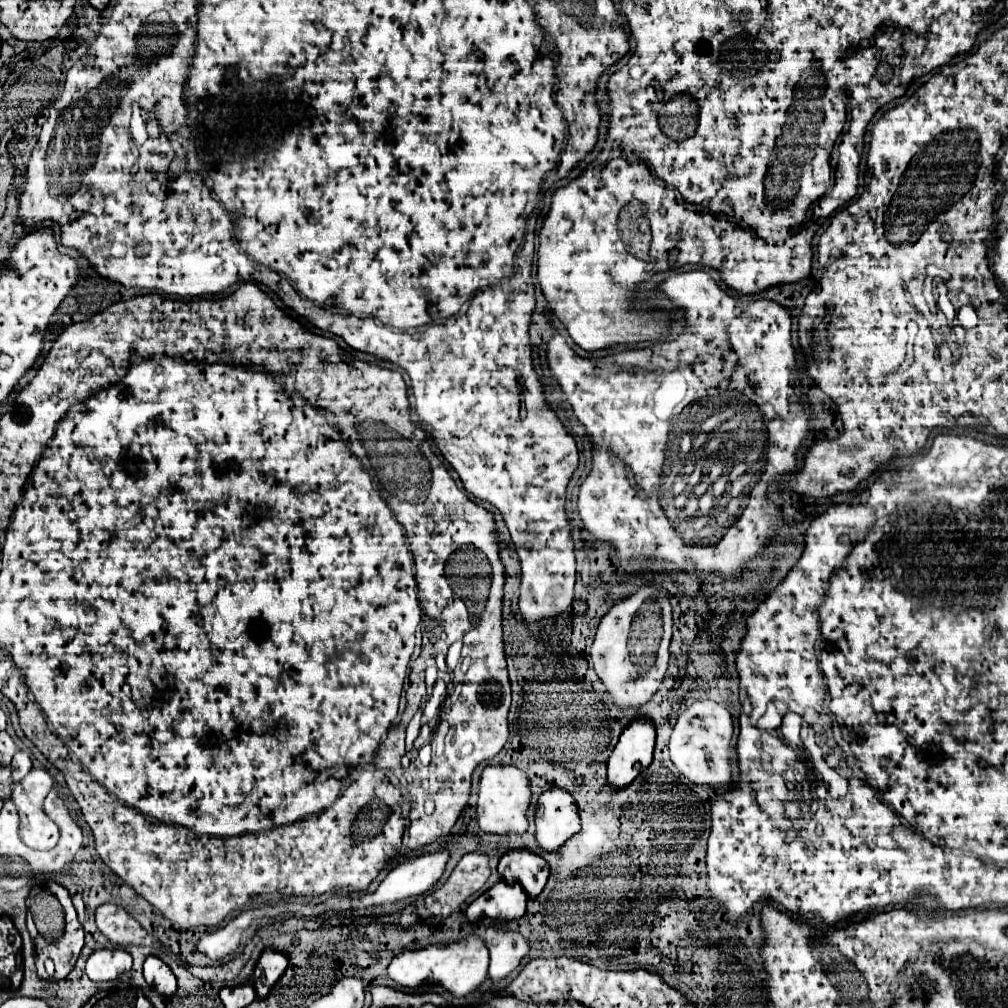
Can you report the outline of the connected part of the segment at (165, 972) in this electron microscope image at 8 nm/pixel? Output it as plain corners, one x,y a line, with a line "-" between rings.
149,956
145,960
145,966
143,966
143,976
147,980
147,984
151,988
155,988
159,994
175,994
177,990
177,980
175,980
175,974
171,972
171,968
159,960
157,956

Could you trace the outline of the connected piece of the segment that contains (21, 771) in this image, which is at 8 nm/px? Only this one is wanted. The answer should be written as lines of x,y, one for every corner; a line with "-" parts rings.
17,752
15,758
13,758
13,778
15,778
15,782
19,782
29,770
31,770
31,758
23,752

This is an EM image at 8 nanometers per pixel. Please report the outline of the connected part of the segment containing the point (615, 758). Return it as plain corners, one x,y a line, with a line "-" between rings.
635,718
621,734
609,758
609,786
625,788
637,778
641,768
653,760
655,724
651,718

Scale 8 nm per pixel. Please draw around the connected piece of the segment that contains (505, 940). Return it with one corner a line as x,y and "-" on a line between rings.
489,926
485,932
485,944
489,948
489,978
501,980
509,976
529,952
529,944
519,932
503,932

